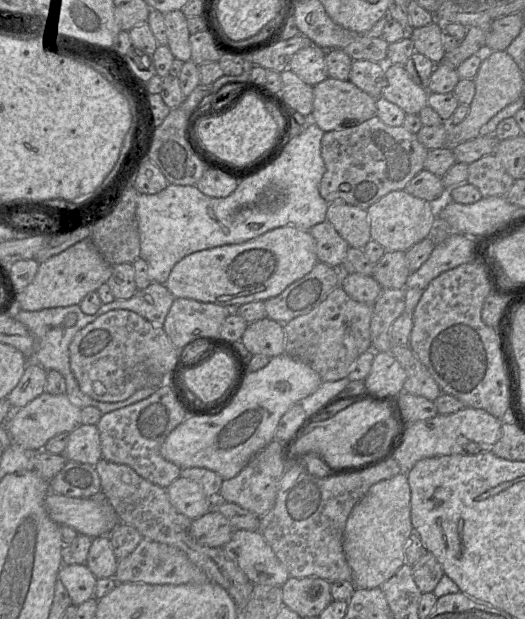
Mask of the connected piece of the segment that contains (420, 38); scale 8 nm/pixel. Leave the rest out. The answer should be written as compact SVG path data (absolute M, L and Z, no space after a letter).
M434 21L426 26L414 28L411 33L411 40L415 52L426 56L434 64L440 64L444 61L442 23Z

